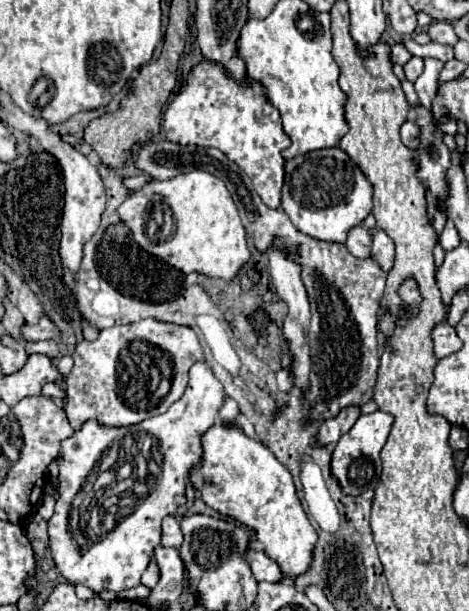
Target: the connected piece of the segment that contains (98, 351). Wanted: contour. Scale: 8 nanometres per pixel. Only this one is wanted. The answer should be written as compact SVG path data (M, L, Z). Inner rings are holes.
M147 318L137 324L105 328L97 340L81 340L75 346L75 364L67 376L65 412L69 424L73 430L89 420L103 426L133 426L149 416L163 414L181 398L189 368L201 358L203 348L189 326Z

